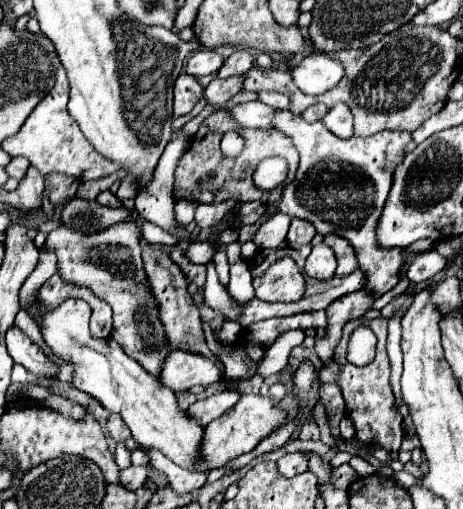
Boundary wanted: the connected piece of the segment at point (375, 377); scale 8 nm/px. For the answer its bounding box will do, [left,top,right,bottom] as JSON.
[333,318,405,452]

